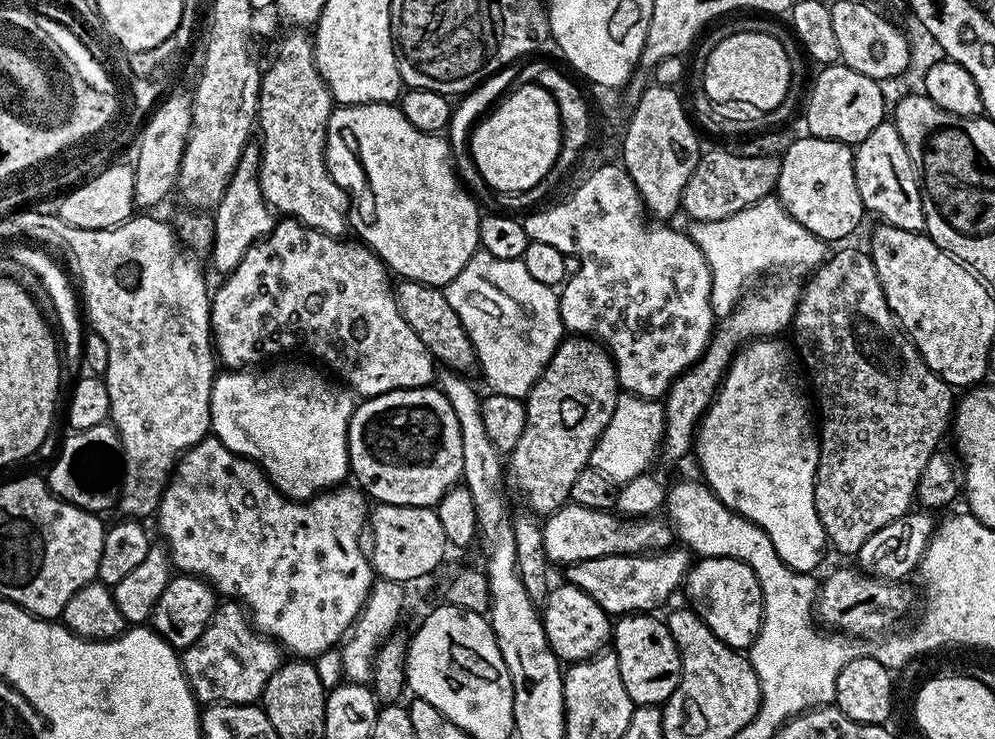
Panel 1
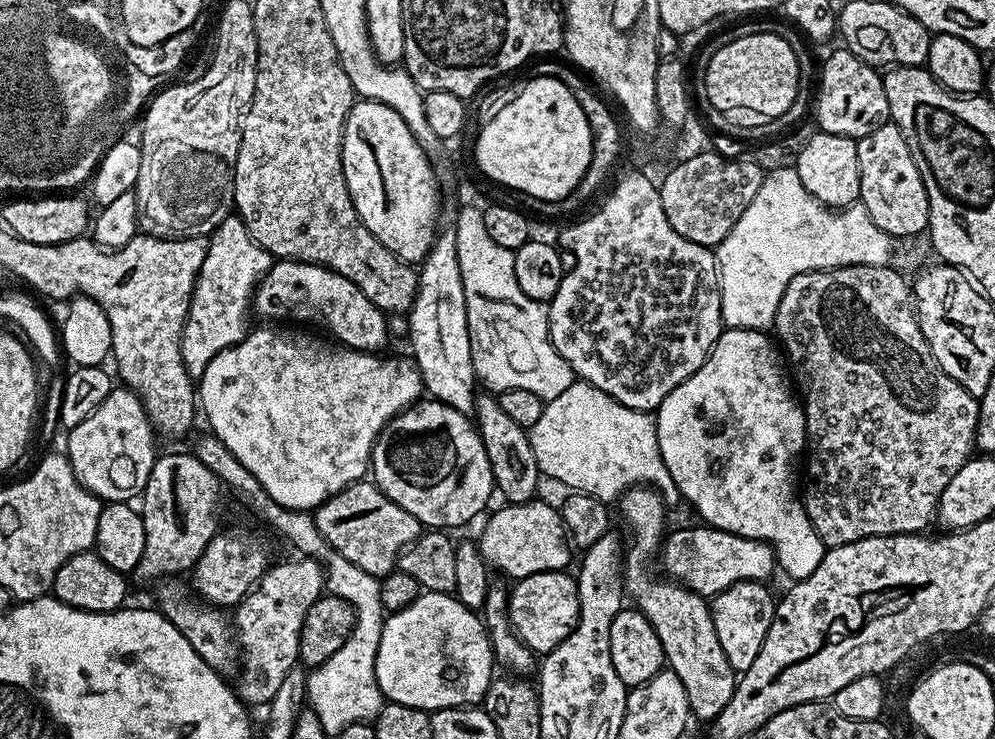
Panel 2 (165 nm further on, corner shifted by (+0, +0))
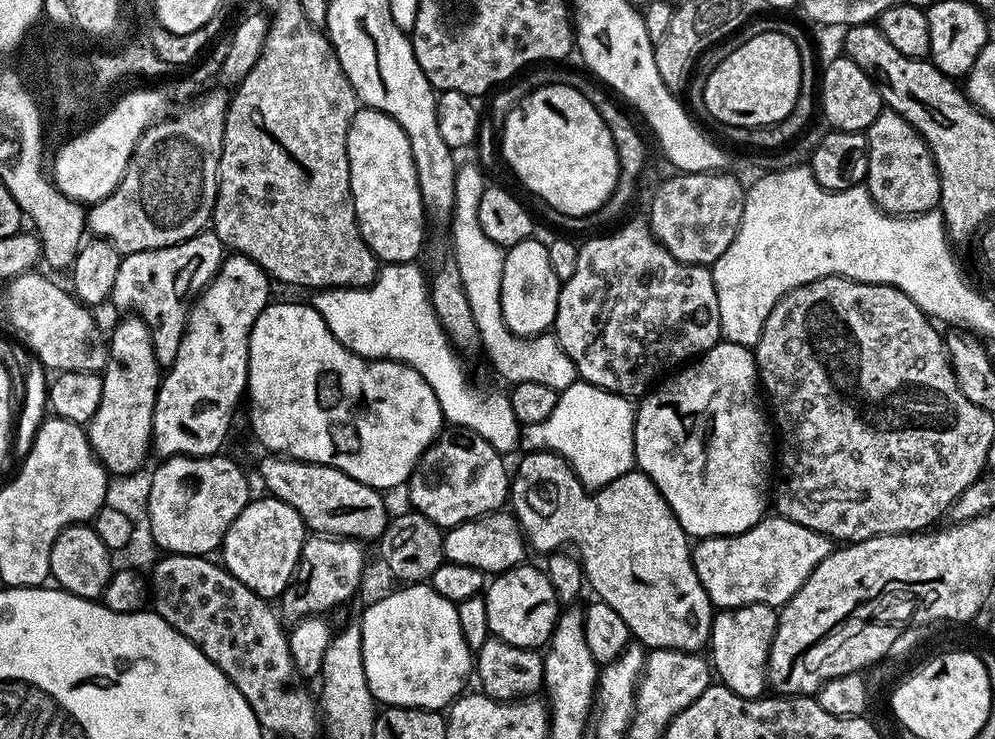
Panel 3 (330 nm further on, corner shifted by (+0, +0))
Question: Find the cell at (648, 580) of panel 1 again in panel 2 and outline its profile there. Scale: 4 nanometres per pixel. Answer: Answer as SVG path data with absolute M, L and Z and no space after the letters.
M699 526L700 528L676 528L667 533L658 553L658 564L665 568L675 583L689 588L699 596L711 598L722 590L743 580L767 581L772 568L777 567L771 544L763 540L751 540L735 536L721 528Z

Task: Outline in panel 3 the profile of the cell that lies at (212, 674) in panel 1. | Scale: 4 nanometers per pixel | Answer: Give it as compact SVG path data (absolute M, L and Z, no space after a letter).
M309 535L302 546L295 577L278 597L279 615L285 621L295 622L313 614L327 613L327 608L346 603L359 590L360 579L364 576L364 548L359 540Z

